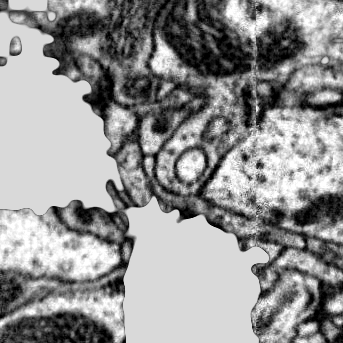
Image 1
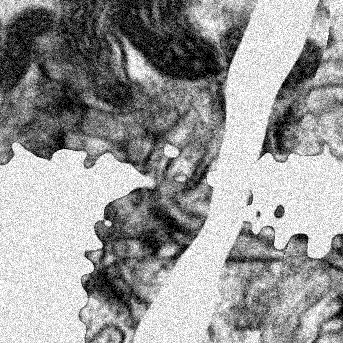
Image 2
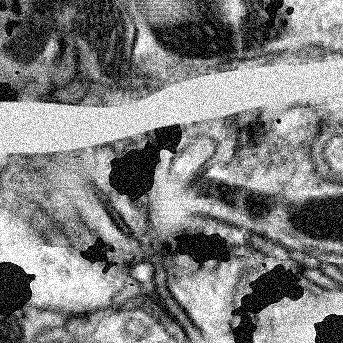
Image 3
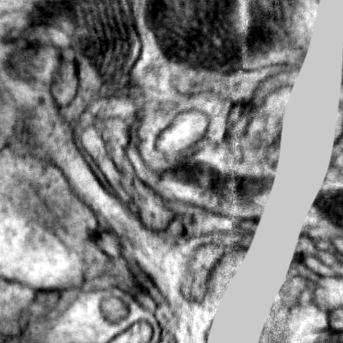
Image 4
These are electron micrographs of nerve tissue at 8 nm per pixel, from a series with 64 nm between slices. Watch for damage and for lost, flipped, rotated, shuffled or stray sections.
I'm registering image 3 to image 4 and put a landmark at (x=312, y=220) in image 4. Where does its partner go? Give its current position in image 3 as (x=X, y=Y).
(x=284, y=226)

